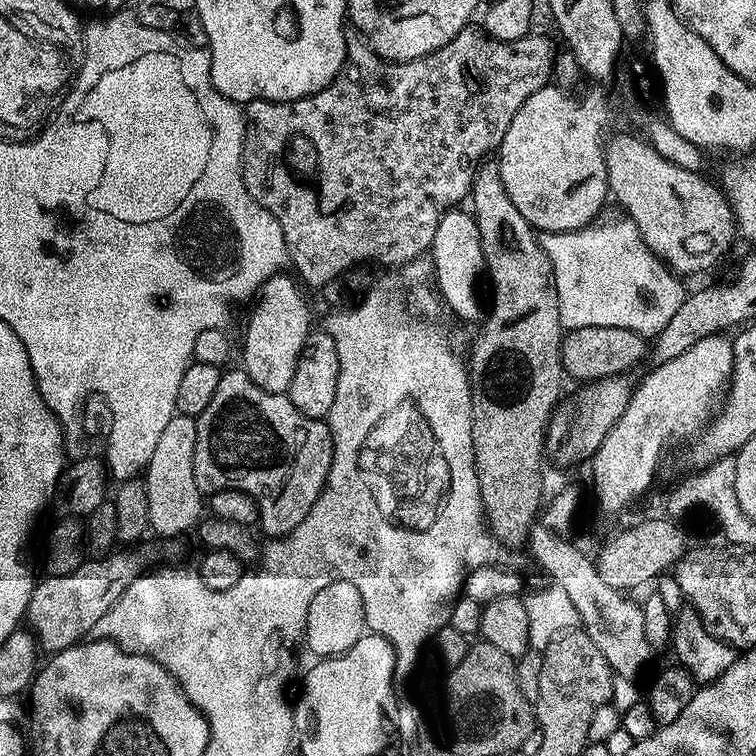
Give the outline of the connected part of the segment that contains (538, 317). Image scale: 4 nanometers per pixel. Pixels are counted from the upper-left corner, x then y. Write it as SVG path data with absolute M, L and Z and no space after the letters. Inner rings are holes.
M485 159L476 172L470 193L470 211L482 238L486 280L492 283L492 305L489 308L487 305L486 315L479 325L480 333L472 344L472 353L466 356L472 385L472 445L480 506L487 531L492 533L497 545L523 549L546 500L544 476L540 473L544 435L548 432L552 411L560 400L560 383L566 380L560 360L562 329L556 281L552 278L552 263L540 245L536 229L522 218L522 210L510 202L510 194L506 194L500 166L495 159Z

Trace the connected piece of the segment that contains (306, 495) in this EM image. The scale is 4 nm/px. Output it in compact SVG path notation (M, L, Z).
M243 370L225 371L221 375L218 390L214 390L214 398L210 398L210 406L206 406L206 410L202 410L202 414L196 417L196 429L198 430L198 438L194 442L194 478L198 482L201 493L211 494L229 488L246 494L256 504L260 515L258 528L265 532L265 537L284 536L290 530L294 530L294 526L298 526L298 522L302 522L302 518L306 518L306 514L310 512L314 502L320 497L320 491L328 483L328 475L332 465L332 431L328 428L327 423L324 420L315 420L302 414L302 410L298 410L298 406L294 406L294 402L290 402L285 393L262 390L262 386L255 384Z

